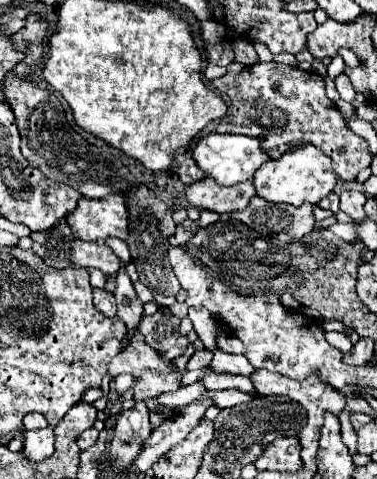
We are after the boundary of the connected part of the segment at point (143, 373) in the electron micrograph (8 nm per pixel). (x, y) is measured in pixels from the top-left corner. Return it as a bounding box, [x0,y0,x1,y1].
[109,329,183,401]

